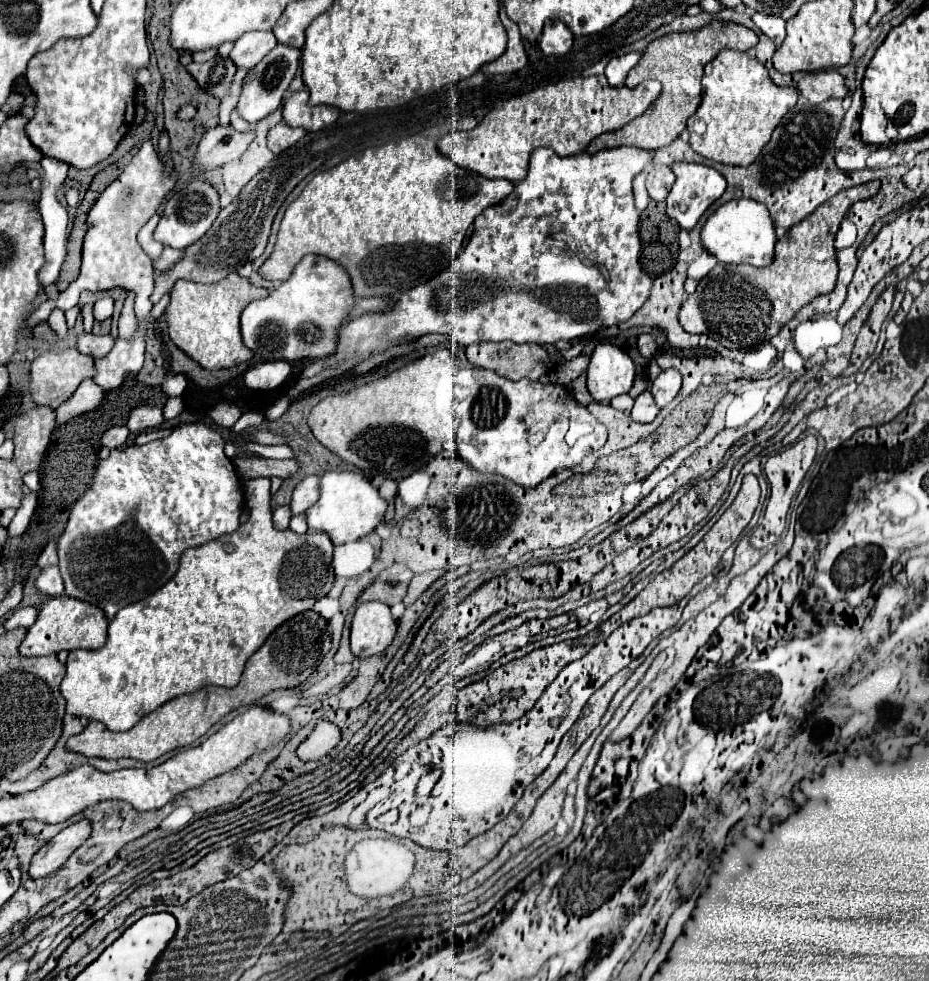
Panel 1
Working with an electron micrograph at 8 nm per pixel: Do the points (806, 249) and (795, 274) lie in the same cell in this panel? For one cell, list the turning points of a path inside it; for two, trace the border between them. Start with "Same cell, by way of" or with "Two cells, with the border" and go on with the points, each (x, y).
Same cell, by way of (797, 274)

